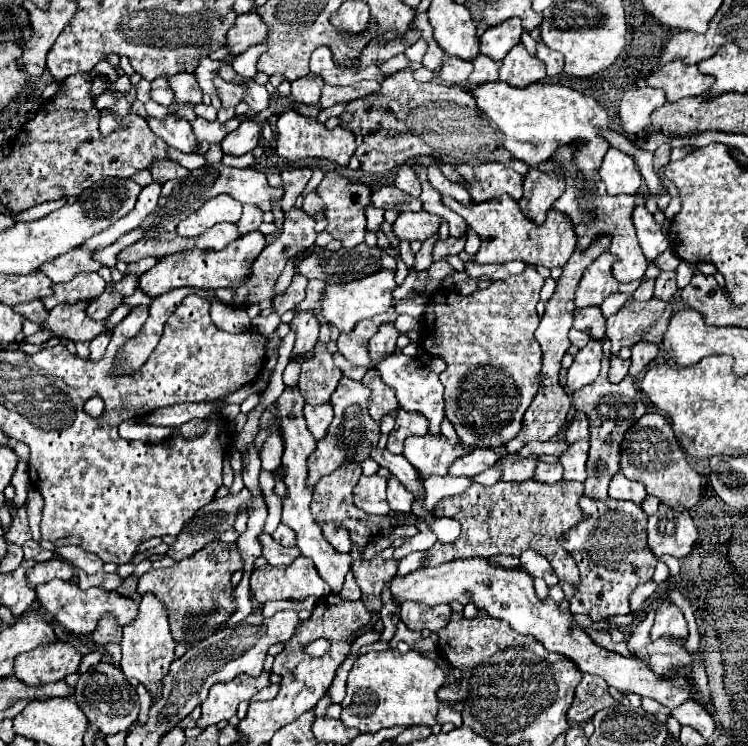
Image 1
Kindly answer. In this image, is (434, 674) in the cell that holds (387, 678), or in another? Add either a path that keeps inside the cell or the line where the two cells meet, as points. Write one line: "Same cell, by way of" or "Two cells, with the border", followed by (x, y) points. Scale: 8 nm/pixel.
Same cell, by way of (410, 670)

